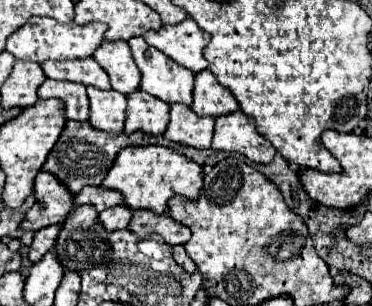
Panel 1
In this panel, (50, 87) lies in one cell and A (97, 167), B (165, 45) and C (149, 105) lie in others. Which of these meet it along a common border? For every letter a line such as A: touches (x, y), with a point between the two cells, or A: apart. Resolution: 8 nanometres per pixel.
A: touches (76, 120)
B: apart
C: apart

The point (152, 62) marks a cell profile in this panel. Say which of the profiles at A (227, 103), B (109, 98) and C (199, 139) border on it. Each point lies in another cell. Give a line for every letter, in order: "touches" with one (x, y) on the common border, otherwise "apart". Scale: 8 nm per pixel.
A: touches (192, 90)
B: apart
C: touches (181, 104)

